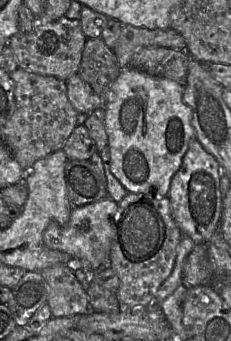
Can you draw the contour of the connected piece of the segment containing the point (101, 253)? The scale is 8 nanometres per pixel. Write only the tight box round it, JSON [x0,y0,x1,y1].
[42,198,118,272]

